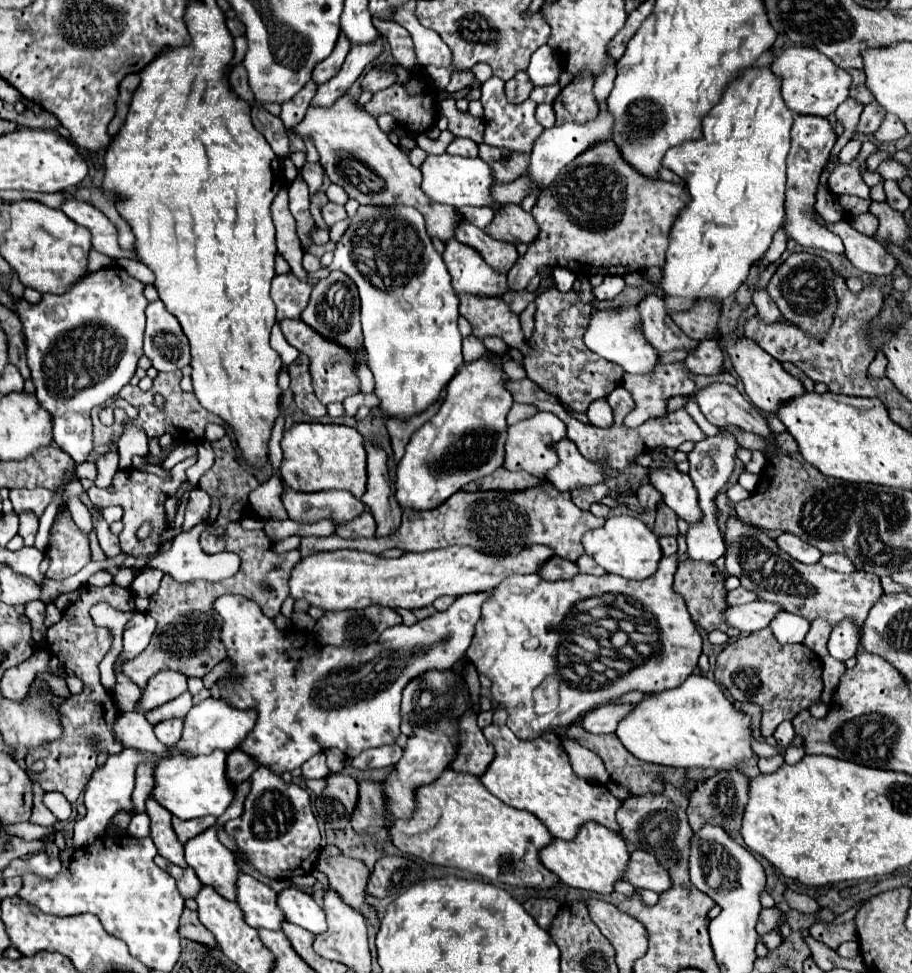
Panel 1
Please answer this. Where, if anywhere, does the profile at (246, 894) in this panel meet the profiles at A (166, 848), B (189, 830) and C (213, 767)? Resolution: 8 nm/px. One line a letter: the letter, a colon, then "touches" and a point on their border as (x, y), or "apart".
A: apart
B: apart
C: apart

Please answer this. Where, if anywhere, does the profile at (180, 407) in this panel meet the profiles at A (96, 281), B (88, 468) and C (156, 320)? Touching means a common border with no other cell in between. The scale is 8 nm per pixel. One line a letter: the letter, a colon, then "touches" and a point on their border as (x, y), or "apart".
A: touches (121, 389)
B: apart
C: touches (169, 371)

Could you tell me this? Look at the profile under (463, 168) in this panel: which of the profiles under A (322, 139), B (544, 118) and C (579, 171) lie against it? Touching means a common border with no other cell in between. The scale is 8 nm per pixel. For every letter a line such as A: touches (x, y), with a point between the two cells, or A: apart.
A: touches (429, 196)
B: apart
C: apart

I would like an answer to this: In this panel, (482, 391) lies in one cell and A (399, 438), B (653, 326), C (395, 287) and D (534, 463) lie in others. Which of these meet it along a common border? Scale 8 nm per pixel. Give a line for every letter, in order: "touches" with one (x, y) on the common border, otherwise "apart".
A: touches (419, 427)
B: apart
C: touches (452, 378)
D: touches (504, 445)

